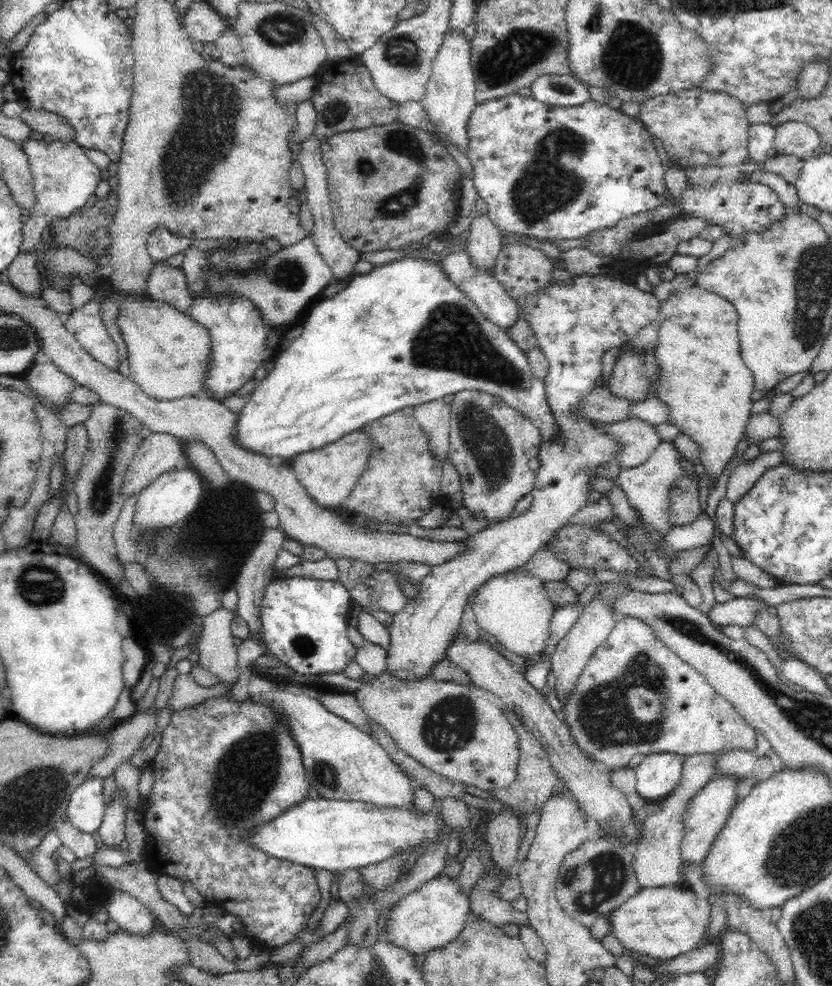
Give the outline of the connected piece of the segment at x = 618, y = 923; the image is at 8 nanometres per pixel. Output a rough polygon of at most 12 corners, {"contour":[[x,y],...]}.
{"contour":[[640,889],[608,916],[622,947],[674,959],[711,941],[711,902]]}

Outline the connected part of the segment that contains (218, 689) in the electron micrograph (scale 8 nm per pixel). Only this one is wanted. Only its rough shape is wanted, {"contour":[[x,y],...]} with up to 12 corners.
{"contour":[[179,674],[167,707],[173,713],[230,694],[232,684],[198,685]]}

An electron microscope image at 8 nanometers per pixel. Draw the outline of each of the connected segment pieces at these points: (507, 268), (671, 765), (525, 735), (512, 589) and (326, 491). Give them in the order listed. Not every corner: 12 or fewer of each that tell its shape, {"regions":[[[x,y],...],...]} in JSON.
{"regions":[[[514,241],[493,274],[516,300],[544,287],[553,261]],[[646,755],[636,768],[638,794],[664,800],[680,782],[685,756]],[[512,710],[516,778],[490,791],[522,814],[540,811],[561,782],[547,753]],[[529,574],[490,578],[470,599],[478,626],[525,660],[557,608]],[[358,430],[297,455],[293,471],[316,505],[341,506],[364,474]]]}

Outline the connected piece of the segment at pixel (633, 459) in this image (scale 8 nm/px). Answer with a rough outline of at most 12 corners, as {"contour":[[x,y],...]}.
{"contour":[[639,418],[597,424],[620,445],[616,464],[643,464],[663,441]]}

